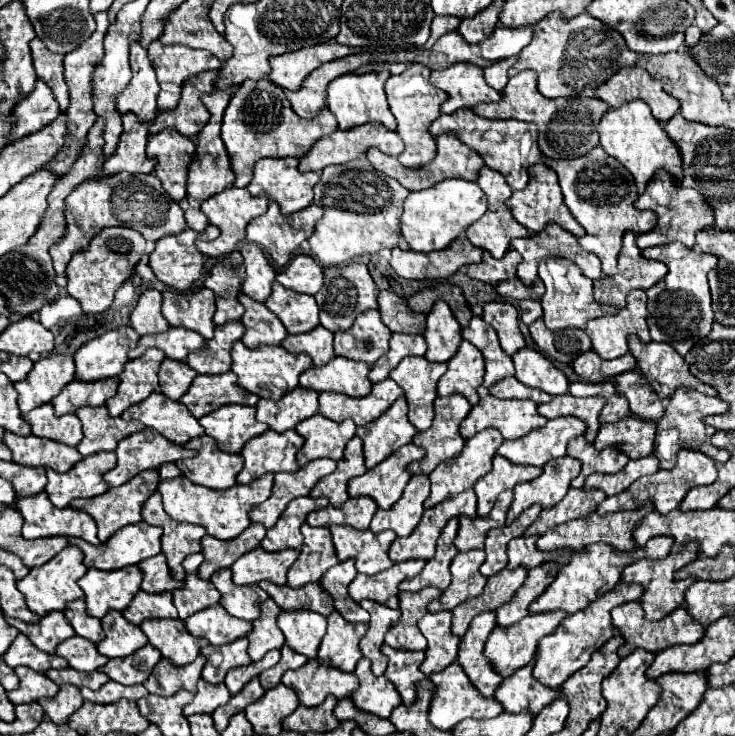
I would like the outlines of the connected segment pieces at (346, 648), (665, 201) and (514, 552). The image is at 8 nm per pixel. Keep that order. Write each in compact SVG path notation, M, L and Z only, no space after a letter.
M332 613L328 617L328 633L324 635L318 651L318 661L328 661L330 667L340 669L344 673L352 673L356 663L360 661L362 653L358 643L362 633L366 631L364 625L352 625L340 617L340 613Z
M658 171L658 175L648 183L646 191L636 199L638 209L650 209L658 215L658 223L652 231L638 235L636 243L640 249L646 247L656 247L656 245L666 245L672 241L682 243L688 249L694 249L694 237L698 231L704 231L706 227L714 225L712 219L712 209L704 201L704 197L696 189L686 189L686 187L676 187L672 177L666 175L666 171Z
M518 537L512 539L508 543L508 569L516 569L516 567L524 567L524 569L532 569L538 567L540 563L554 559L552 555L540 553L536 549L536 539L534 537Z

